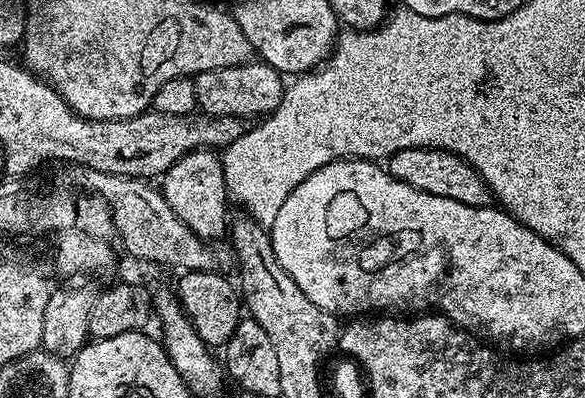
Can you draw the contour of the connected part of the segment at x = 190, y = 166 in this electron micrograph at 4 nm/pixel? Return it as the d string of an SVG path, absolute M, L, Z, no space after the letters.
M196 150L183 156L160 179L159 189L164 194L167 204L171 204L171 212L195 232L195 236L206 240L221 240L227 234L227 218L225 222L225 202L227 191L221 154L216 150Z

